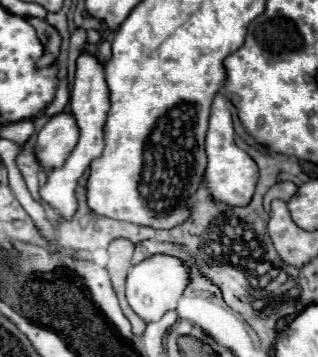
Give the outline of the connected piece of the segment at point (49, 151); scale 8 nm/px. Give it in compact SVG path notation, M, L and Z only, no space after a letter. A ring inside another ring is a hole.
M55 115L49 119L49 123L39 131L37 143L35 143L35 157L37 163L45 173L51 173L51 169L59 169L63 161L71 155L71 149L75 149L79 139L77 123L71 115Z

